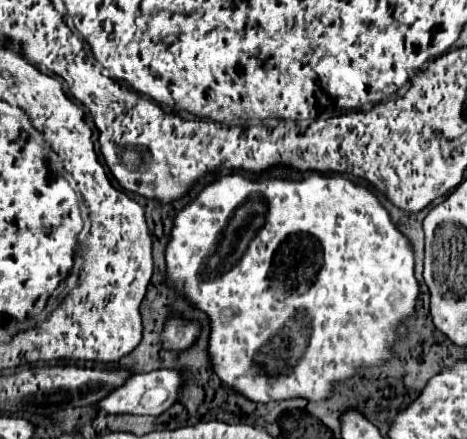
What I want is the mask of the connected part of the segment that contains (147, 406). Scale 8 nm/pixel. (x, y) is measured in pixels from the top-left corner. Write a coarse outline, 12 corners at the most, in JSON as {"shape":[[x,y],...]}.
{"shape":[[138,373],[98,403],[106,415],[160,415],[182,375]]}

